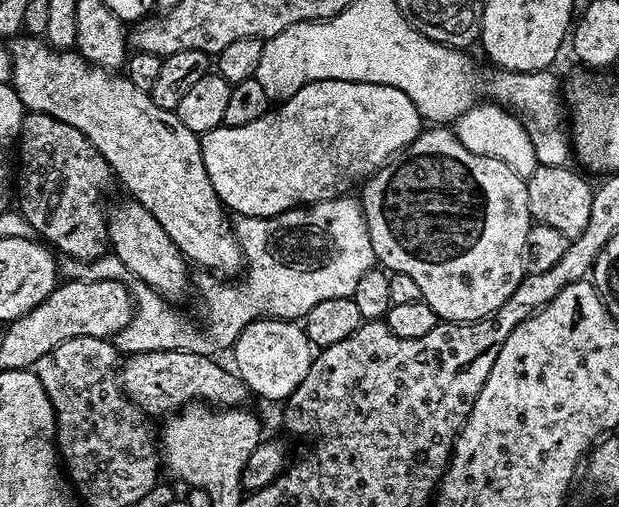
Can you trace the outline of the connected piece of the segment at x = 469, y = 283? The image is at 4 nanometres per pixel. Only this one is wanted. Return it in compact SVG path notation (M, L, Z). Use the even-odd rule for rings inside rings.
M430 125L418 132L409 145L399 151L394 158L389 159L382 168L371 175L365 183L361 184L360 202L362 212L368 225L368 237L372 241L375 260L387 272L404 273L416 281L422 294L422 302L429 305L432 313L438 315L439 320L448 323L471 323L481 319L489 319L516 293L516 285L526 276L524 269L524 241L528 238L528 229L532 222L528 209L528 189L526 179L516 169L508 169L504 161L496 161L496 157L484 157L480 153L472 153L472 149L464 149L464 145L458 140L458 136L446 125Z

